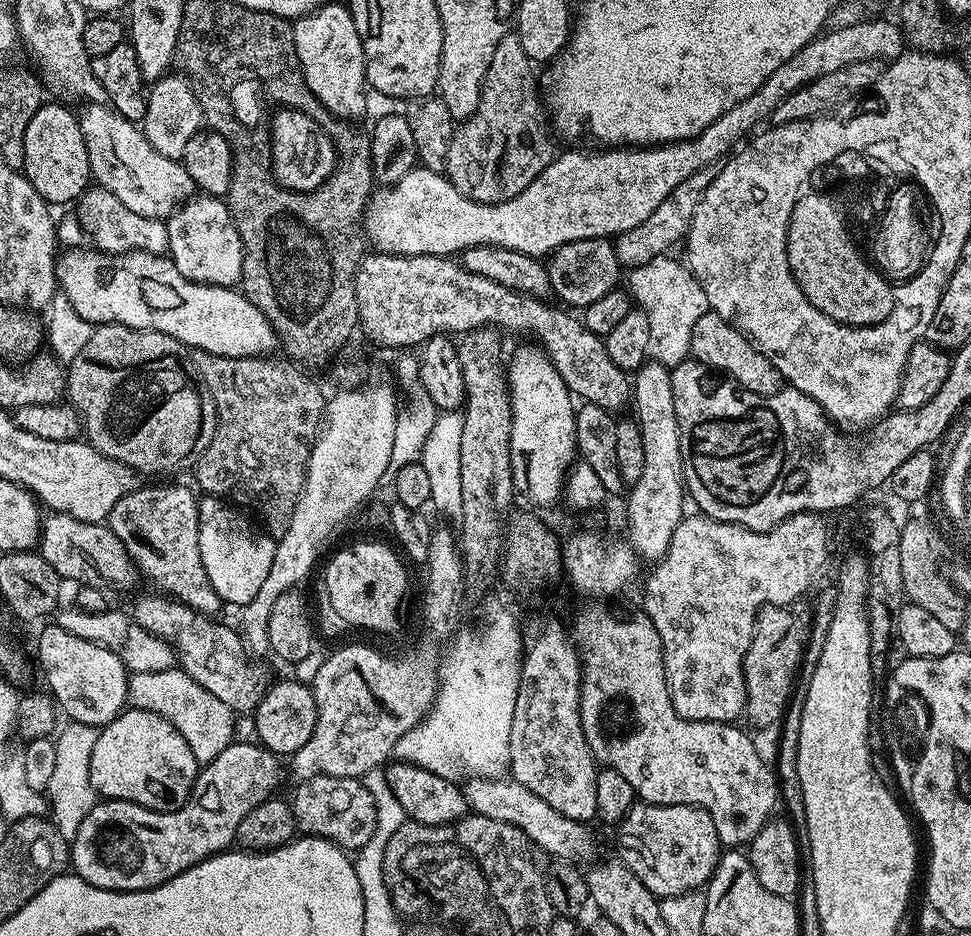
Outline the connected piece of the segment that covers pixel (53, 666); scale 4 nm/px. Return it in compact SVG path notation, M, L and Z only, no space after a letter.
M55 622L45 623L44 626L36 640L36 656L48 683L47 691L56 701L59 711L63 715L65 712L69 721L86 723L97 729L115 720L129 703L130 673L118 654L106 650L106 646L86 642L86 638L70 634L70 630L62 630L62 626Z

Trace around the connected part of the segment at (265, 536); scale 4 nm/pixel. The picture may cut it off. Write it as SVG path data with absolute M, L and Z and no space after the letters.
M205 495L199 505L198 550L202 554L202 566L206 566L206 578L210 578L210 586L214 586L225 605L249 604L262 587L266 574L270 574L276 540L267 531L259 527L256 529L243 516L243 511L223 499Z

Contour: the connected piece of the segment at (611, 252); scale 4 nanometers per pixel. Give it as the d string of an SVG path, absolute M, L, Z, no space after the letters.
M586 238L578 242L566 242L550 253L546 267L552 292L561 300L557 301L572 310L588 308L590 302L598 302L602 294L613 291L619 285L616 283L619 280L621 283L622 280L622 265L616 253L616 246L608 238Z

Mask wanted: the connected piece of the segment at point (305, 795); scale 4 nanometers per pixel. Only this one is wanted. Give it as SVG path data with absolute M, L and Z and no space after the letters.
M315 776L299 781L295 786L296 793L290 796L290 803L297 829L304 836L317 836L320 840L328 840L348 850L351 844L357 849L366 846L366 842L370 842L376 833L374 798L368 787L357 777Z

